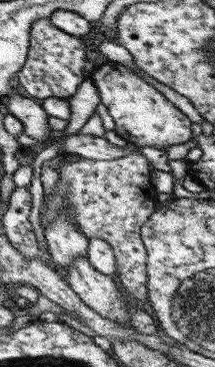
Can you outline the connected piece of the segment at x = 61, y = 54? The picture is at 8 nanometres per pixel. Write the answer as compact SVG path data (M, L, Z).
M41 17L33 23L30 34L30 47L23 67L17 71L16 78L20 82L22 91L35 99L63 98L68 99L75 94L79 85L85 80L87 72L92 73L96 68L85 52L82 37L63 32L47 17Z

